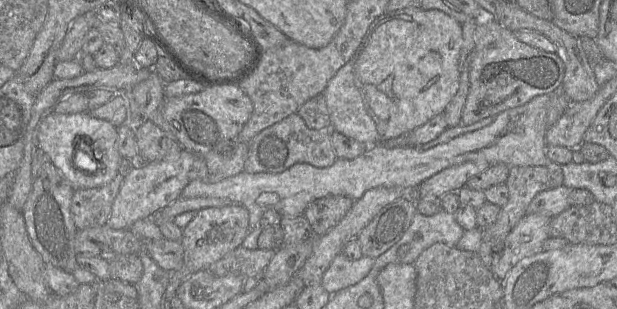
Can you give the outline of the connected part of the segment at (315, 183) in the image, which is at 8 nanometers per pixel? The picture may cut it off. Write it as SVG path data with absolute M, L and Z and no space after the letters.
M540 95L531 99L525 105L505 110L497 115L496 120L489 126L474 132L463 134L428 150L421 150L419 146L401 145L387 146L375 144L367 146L358 157L347 160L337 158L333 165L318 168L308 163L297 163L281 173L241 173L225 178L217 183L206 183L201 178L190 181L183 189L182 198L193 197L219 197L228 198L234 203L244 206L249 212L249 232L260 226L262 215L274 209L283 217L296 217L303 215L307 206L316 199L327 196L346 196L355 201L359 200L365 192L378 187L398 187L405 191L415 190L424 181L440 171L466 162L485 163L489 165L504 164L508 167L516 166L544 166L550 161L546 156L547 112L550 107L552 95Z

